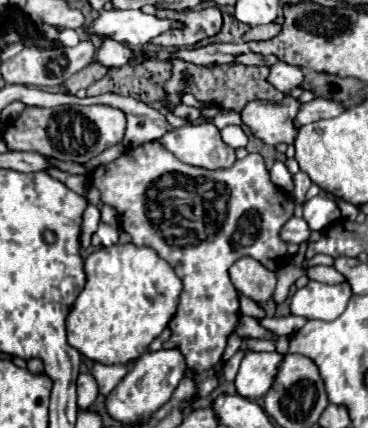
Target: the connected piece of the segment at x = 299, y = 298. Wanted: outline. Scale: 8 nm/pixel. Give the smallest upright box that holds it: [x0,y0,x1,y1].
[290,280,352,320]

